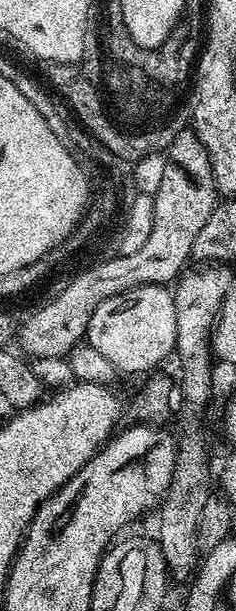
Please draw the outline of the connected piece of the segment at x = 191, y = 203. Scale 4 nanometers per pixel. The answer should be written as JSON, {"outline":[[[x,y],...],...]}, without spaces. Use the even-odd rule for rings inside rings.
{"outline":[[[179,133],[168,147],[164,176],[152,197],[154,227],[142,247],[128,256],[106,258],[95,265],[87,265],[86,271],[76,275],[47,306],[40,307],[35,314],[28,315],[20,322],[16,330],[16,342],[30,353],[31,359],[69,355],[85,339],[92,312],[105,298],[137,286],[166,286],[187,269],[192,258],[192,244],[196,244],[200,228],[208,224],[208,216],[212,216],[214,207],[220,201],[210,157],[197,134]]]}

